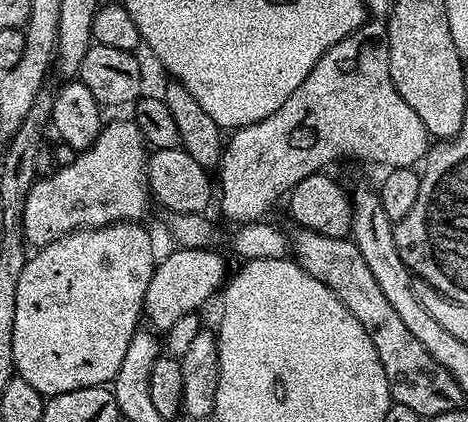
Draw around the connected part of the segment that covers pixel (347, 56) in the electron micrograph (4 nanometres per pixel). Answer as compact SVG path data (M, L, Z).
M353 32L351 36L342 38L306 74L302 86L270 114L270 118L262 118L262 122L254 122L245 128L237 128L227 137L223 145L218 173L218 204L220 208L235 222L247 222L267 217L272 203L276 199L287 197L292 187L302 178L315 172L323 172L335 160L345 156L348 160L365 160L368 164L385 164L385 169L410 168L419 165L428 155L430 137L426 126L422 126L422 118L406 106L402 94L394 86L390 78L390 62L388 49L375 39L364 37L362 32Z

